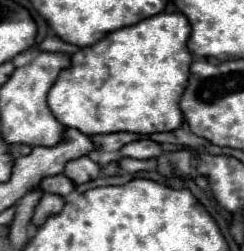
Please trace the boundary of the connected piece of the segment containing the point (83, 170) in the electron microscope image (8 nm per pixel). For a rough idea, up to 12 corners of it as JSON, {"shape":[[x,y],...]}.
{"shape":[[89,156],[69,160],[63,170],[75,184],[95,180],[101,166]]}

